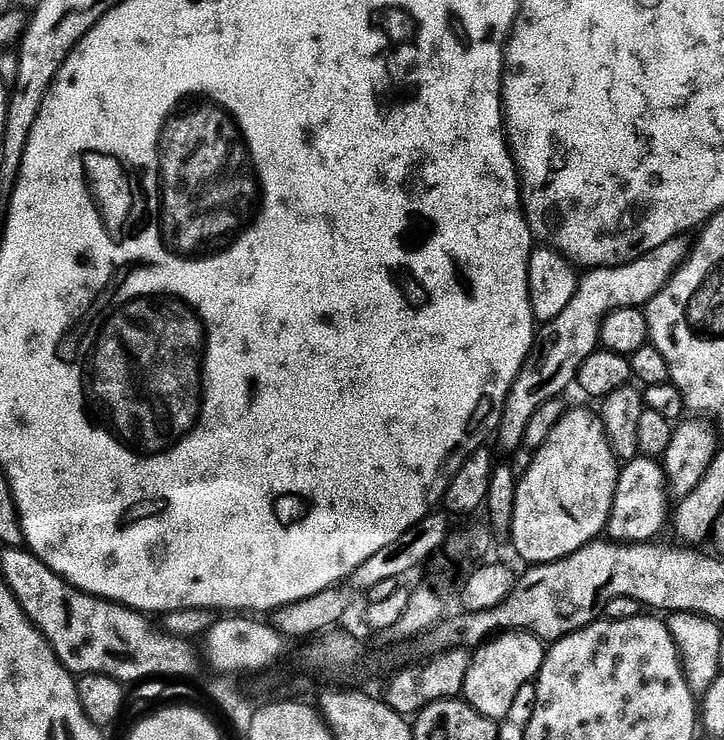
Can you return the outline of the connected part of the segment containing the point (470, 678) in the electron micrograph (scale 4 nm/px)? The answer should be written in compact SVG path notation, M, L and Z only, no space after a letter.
M506 632L492 638L489 644L481 643L477 652L471 653L472 661L470 670L466 674L466 682L462 693L463 699L474 710L478 710L488 720L497 722L503 721L503 716L508 716L512 712L512 707L516 704L516 699L520 696L520 691L524 687L531 685L536 677L540 675L540 668L544 665L544 653L546 651L545 641L536 636L531 636L529 632Z

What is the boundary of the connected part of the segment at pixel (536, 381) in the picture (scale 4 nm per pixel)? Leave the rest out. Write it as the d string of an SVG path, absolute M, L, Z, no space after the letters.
M687 235L675 236L670 238L670 242L662 242L658 250L650 250L650 254L642 254L642 258L634 262L613 268L594 268L579 277L576 293L558 318L543 325L544 341L541 344L539 341L538 351L528 353L528 359L508 391L508 398L494 428L496 444L502 451L521 451L526 422L534 418L534 410L546 402L563 397L563 392L575 385L582 362L586 362L586 358L597 351L605 318L619 308L643 309L670 283L692 250L693 241L688 239Z

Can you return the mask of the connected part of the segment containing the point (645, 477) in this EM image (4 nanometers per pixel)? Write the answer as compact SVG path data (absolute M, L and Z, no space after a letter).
M637 458L629 460L620 468L620 477L616 483L616 497L612 503L612 513L608 519L606 529L607 535L616 542L652 542L657 539L656 536L664 528L664 519L666 521L670 516L670 506L668 510L668 500L670 501L670 492L666 487L666 477L663 467L655 459Z

